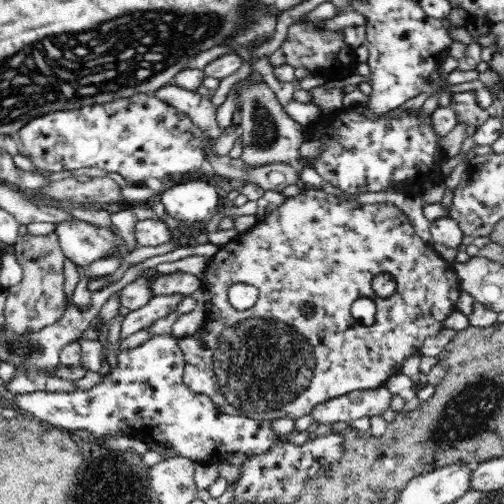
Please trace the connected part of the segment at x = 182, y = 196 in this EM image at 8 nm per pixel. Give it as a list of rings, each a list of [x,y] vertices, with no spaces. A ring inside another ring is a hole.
[[[193,179],[163,189],[161,202],[172,218],[204,222],[209,220],[210,210],[218,206],[218,192],[211,182]]]

